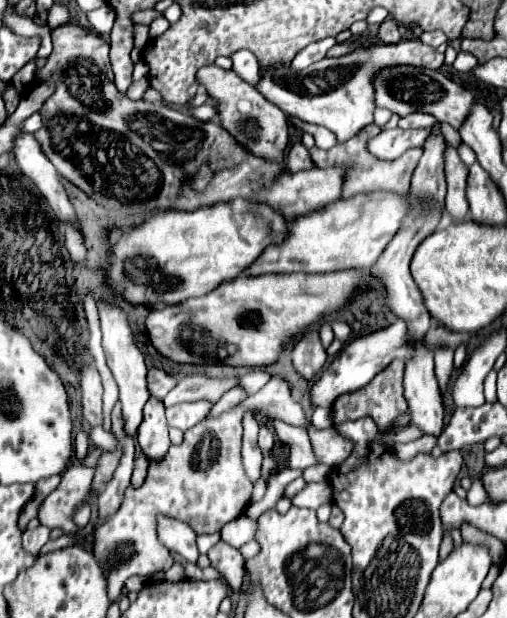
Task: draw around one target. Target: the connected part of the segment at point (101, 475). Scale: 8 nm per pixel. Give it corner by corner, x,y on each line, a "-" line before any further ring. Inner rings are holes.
121,448
117,452
105,452
101,456
101,460
97,462
97,472
95,472
95,480
93,480
93,490
101,492
101,488
111,480
117,464
121,458

